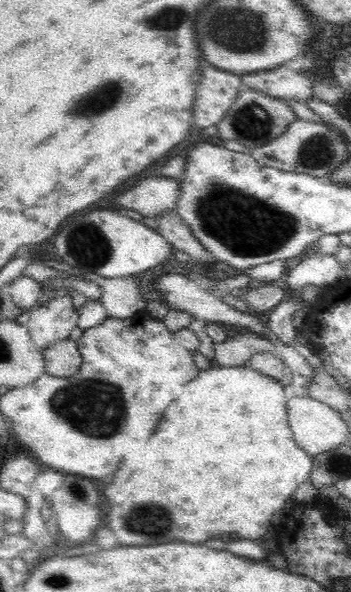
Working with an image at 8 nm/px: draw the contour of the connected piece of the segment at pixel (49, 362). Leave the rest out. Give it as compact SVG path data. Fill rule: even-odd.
M70 339L56 342L42 350L45 358L45 373L49 376L66 377L75 375L82 363L78 345Z

